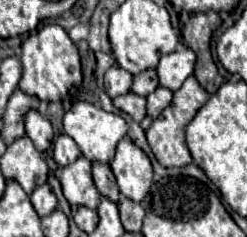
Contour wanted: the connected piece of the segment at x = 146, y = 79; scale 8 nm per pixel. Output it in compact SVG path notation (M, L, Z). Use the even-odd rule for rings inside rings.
M146 69L138 75L134 75L134 83L132 83L132 93L146 97L148 93L152 93L158 87L158 75L156 69Z

